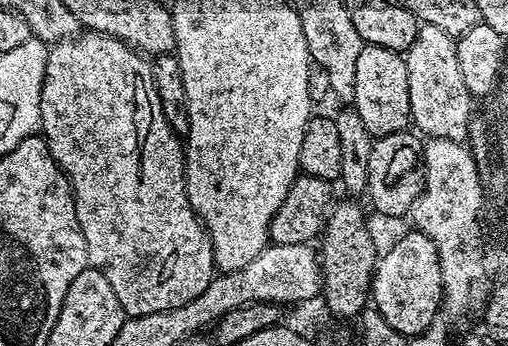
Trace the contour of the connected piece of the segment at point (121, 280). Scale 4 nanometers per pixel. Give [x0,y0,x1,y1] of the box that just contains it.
[40,30,217,317]

